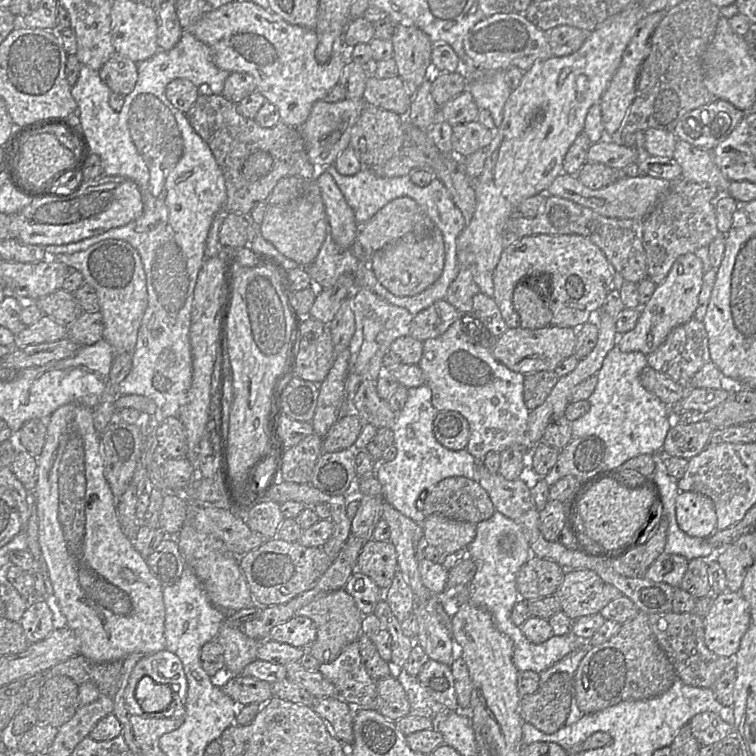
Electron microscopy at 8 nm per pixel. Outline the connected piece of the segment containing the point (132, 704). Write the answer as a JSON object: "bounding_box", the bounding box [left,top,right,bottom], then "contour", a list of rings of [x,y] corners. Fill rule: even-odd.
{"bounding_box":[125,649,187,721],"contour":[[[164,649],[143,656],[133,668],[125,691],[125,707],[129,715],[143,718],[172,717],[182,711],[185,721],[185,703],[187,697],[187,678],[181,660],[174,653]],[[143,676],[151,677],[159,684],[167,684],[172,690],[172,702],[167,709],[146,713],[135,697],[138,682]]]}

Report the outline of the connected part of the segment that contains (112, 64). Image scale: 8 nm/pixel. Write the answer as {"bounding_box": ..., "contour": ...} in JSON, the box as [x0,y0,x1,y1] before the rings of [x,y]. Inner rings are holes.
{"bounding_box":[98,52,138,96],"contour":[[[116,52],[98,72],[112,92],[126,96],[136,85],[138,64]]]}

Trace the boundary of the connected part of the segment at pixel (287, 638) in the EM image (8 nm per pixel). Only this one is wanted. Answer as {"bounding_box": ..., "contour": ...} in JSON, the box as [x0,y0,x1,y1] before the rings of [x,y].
{"bounding_box":[269,616,316,648],"contour":[[[294,616],[269,632],[269,639],[300,648],[307,648],[316,637],[316,625],[306,616]]]}

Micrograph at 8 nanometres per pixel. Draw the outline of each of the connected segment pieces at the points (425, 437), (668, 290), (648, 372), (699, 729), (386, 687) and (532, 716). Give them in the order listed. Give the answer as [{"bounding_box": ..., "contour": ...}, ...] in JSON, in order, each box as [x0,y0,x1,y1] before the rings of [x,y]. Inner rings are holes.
[{"bounding_box":[375,385,479,525],"contour":[[[428,385],[408,388],[404,407],[398,412],[392,427],[396,457],[380,463],[375,476],[382,486],[382,497],[395,509],[422,525],[425,516],[417,509],[416,501],[424,500],[428,492],[441,480],[451,476],[463,476],[479,483],[479,461],[467,450],[452,451],[442,446],[433,434],[433,422],[438,410],[432,405],[432,392]]]},{"bounding_box":[617,253,705,352],"contour":[[[686,253],[677,258],[666,279],[657,286],[650,300],[641,306],[641,315],[636,326],[617,338],[617,346],[622,352],[654,352],[676,327],[694,317],[698,307],[705,271],[702,260],[695,253]]]},{"bounding_box":[640,366,684,404],"contour":[[[650,366],[641,371],[640,382],[646,390],[656,395],[665,404],[673,404],[684,396],[684,386]]]},{"bounding_box":[688,712,733,746],"contour":[[[714,712],[696,714],[688,725],[700,746],[715,745],[733,733],[733,727]]]},{"bounding_box":[374,676,411,721],"contour":[[[395,676],[377,681],[374,708],[386,719],[397,721],[411,712],[404,688]]]},{"bounding_box":[519,672,574,734],"contour":[[[557,672],[550,676],[533,694],[521,697],[519,714],[545,734],[552,734],[564,726],[574,698],[574,675]]]}]

